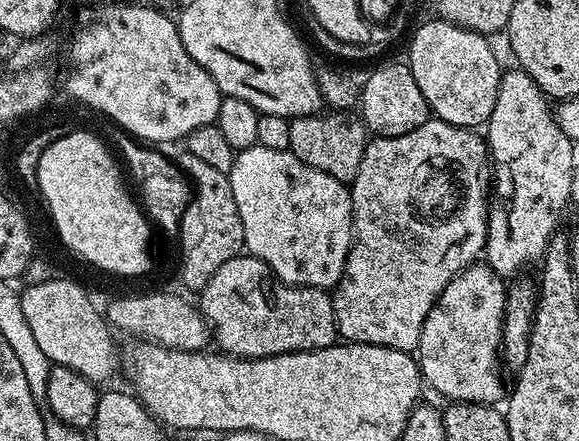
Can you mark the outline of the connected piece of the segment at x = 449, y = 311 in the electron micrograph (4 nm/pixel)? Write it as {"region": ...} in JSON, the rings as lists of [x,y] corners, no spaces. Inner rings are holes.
{"region":[[[477,262],[470,265],[468,268],[461,270],[458,275],[449,282],[449,284],[442,290],[442,294],[438,298],[438,302],[430,310],[430,314],[426,318],[426,322],[422,326],[422,334],[420,335],[420,347],[418,349],[418,363],[420,365],[420,375],[423,383],[428,384],[440,396],[445,396],[445,401],[462,403],[476,403],[495,405],[499,396],[500,399],[505,395],[506,384],[504,388],[504,380],[500,377],[500,368],[502,369],[502,361],[500,359],[500,335],[504,330],[504,298],[506,295],[506,284],[502,277],[496,273],[485,262]]]}

